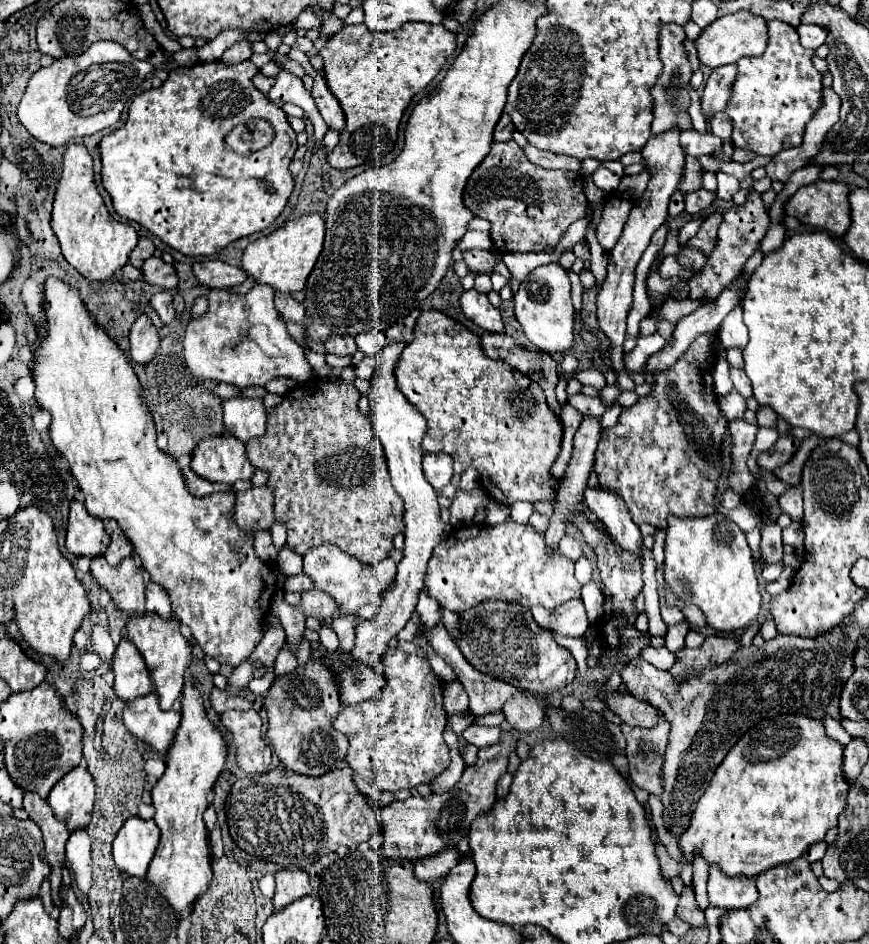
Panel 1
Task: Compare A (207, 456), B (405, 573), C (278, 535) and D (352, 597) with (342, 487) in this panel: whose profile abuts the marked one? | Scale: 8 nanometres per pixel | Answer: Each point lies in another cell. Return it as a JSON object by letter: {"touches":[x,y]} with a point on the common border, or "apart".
{"A":{"touches":[247,456]},"B":{"touches":[389,471]},"C":{"touches":[285,528]},"D":{"touches":[333,544]}}

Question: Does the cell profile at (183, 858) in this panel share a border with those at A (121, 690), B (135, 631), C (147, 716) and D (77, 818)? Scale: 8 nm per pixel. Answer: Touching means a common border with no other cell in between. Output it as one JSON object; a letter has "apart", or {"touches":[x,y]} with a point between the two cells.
{"A":"apart","B":{"touches":[182,687]},"C":{"touches":[175,732]},"D":"apart"}

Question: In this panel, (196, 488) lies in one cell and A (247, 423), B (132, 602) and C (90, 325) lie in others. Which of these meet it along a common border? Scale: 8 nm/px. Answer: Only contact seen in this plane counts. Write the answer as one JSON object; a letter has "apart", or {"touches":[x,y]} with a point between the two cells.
{"A":"apart","B":"apart","C":{"touches":[200,496]}}

